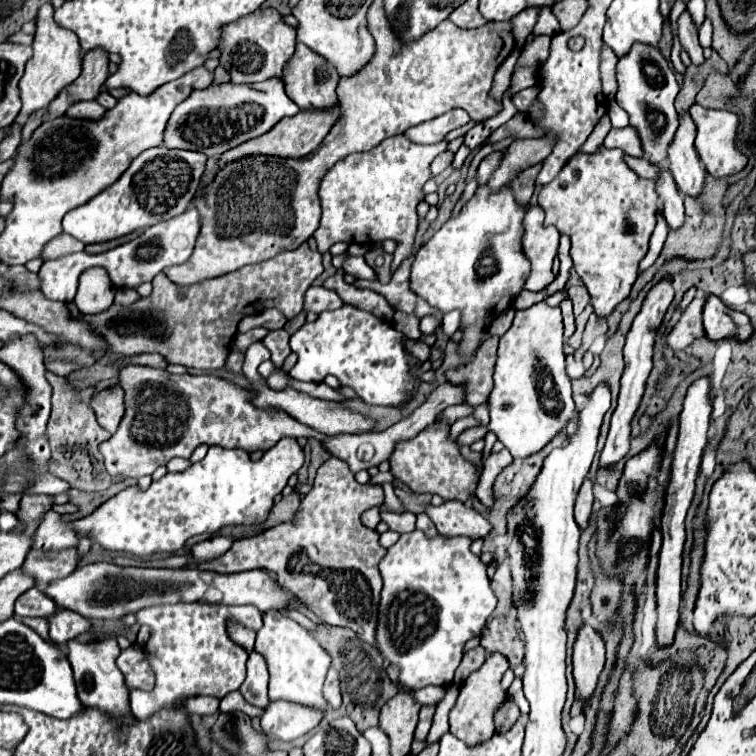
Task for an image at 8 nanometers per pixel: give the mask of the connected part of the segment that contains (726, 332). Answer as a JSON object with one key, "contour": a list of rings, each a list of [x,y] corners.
{"contour":[[[708,296],[704,308],[704,328],[710,340],[734,338],[738,342],[746,342],[754,334],[750,318],[742,312],[730,310],[716,296]]]}

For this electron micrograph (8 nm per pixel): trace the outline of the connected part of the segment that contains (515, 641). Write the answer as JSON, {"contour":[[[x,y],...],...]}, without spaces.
{"contour":[[[506,616],[492,618],[480,632],[480,646],[490,654],[502,654],[508,658],[510,668],[516,678],[524,676],[524,636],[516,624],[516,620],[508,620]]]}

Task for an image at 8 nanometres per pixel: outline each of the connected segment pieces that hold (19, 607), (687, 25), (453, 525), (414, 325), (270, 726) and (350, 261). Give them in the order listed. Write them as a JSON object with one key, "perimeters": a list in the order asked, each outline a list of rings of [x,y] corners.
{"perimeters":[[[[30,588],[16,600],[16,616],[52,616],[58,612],[58,606],[42,594],[38,588]]],[[[684,12],[678,20],[678,36],[680,36],[680,42],[682,42],[682,48],[688,50],[690,54],[690,60],[692,60],[692,66],[700,66],[704,62],[704,56],[702,56],[702,46],[698,44],[698,32],[692,24],[692,18],[688,12]]],[[[456,500],[444,502],[440,506],[430,504],[426,514],[436,524],[440,536],[468,536],[470,540],[484,540],[492,532],[492,524],[480,512]]],[[[395,311],[393,326],[396,330],[402,332],[407,338],[415,341],[421,337],[419,321],[420,319],[413,314],[406,314],[401,311]]],[[[274,700],[262,714],[262,730],[264,734],[280,740],[294,740],[314,730],[322,718],[324,712],[318,708],[288,700]]],[[[348,256],[342,264],[342,270],[346,274],[352,274],[356,278],[368,278],[368,280],[376,280],[376,274],[374,270],[366,264],[364,256]]]]}

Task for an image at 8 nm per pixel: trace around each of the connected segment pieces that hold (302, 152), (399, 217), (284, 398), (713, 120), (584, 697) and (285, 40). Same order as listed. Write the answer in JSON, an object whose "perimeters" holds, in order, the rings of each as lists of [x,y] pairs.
{"perimeters":[[[[334,108],[334,110],[330,110],[330,112],[298,112],[298,116],[286,118],[286,120],[282,120],[282,124],[276,124],[276,128],[270,130],[266,136],[260,136],[258,140],[248,140],[246,144],[240,144],[238,148],[232,148],[232,150],[224,152],[224,154],[218,158],[214,170],[206,170],[206,172],[202,174],[198,194],[204,192],[204,188],[208,188],[208,184],[214,180],[214,176],[216,176],[226,164],[236,162],[236,160],[240,160],[240,158],[260,156],[260,154],[262,154],[262,156],[278,156],[278,158],[304,158],[304,156],[308,156],[310,152],[314,152],[314,150],[322,144],[324,136],[330,132],[334,120],[338,118],[338,112],[340,112],[340,108]]],[[[398,134],[382,140],[382,144],[368,152],[350,154],[338,161],[326,172],[318,188],[322,206],[320,228],[314,232],[318,252],[326,254],[336,242],[372,246],[392,238],[398,246],[390,270],[396,272],[406,258],[416,254],[416,206],[424,200],[422,186],[432,178],[428,166],[444,150],[446,142],[424,146],[414,144],[404,134]]],[[[254,342],[254,344],[246,350],[244,376],[246,376],[248,382],[250,382],[248,390],[252,392],[252,404],[254,404],[256,408],[286,412],[286,414],[292,416],[294,420],[298,420],[298,422],[302,422],[302,424],[306,424],[306,426],[310,426],[310,428],[314,428],[314,430],[318,430],[318,432],[322,432],[322,434],[332,434],[332,436],[336,436],[336,434],[360,434],[360,432],[372,432],[372,430],[374,430],[376,422],[374,422],[372,418],[362,416],[362,414],[358,414],[358,412],[354,412],[354,410],[350,410],[350,408],[346,408],[346,406],[342,406],[342,404],[338,404],[338,402],[328,402],[328,400],[312,398],[312,396],[308,396],[308,394],[302,394],[302,392],[294,390],[292,386],[288,386],[288,388],[284,388],[284,390],[272,390],[272,388],[266,384],[266,380],[264,380],[264,378],[258,374],[258,370],[256,370],[256,368],[260,366],[260,362],[264,362],[264,360],[268,360],[268,358],[270,358],[270,352],[266,350],[266,346],[264,346],[262,342]]],[[[698,104],[690,108],[690,116],[696,124],[694,150],[698,152],[698,158],[704,164],[704,170],[714,178],[726,178],[742,172],[748,164],[748,156],[736,148],[736,130],[740,124],[738,116],[728,110],[706,109]]],[[[582,626],[574,644],[574,682],[576,700],[588,702],[604,670],[604,642],[596,630]]],[[[258,8],[254,16],[246,16],[246,20],[238,20],[222,28],[222,66],[230,72],[234,84],[254,84],[268,78],[284,76],[284,66],[292,58],[296,50],[296,30],[288,26],[282,16],[272,8]]]]}

